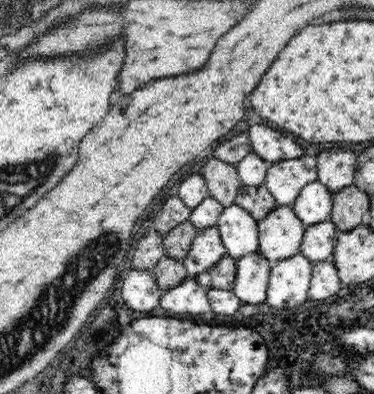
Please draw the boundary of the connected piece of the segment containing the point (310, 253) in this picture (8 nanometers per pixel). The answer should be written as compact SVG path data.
M330 220L313 224L304 232L300 252L313 264L328 260L334 253L338 234L336 226Z

